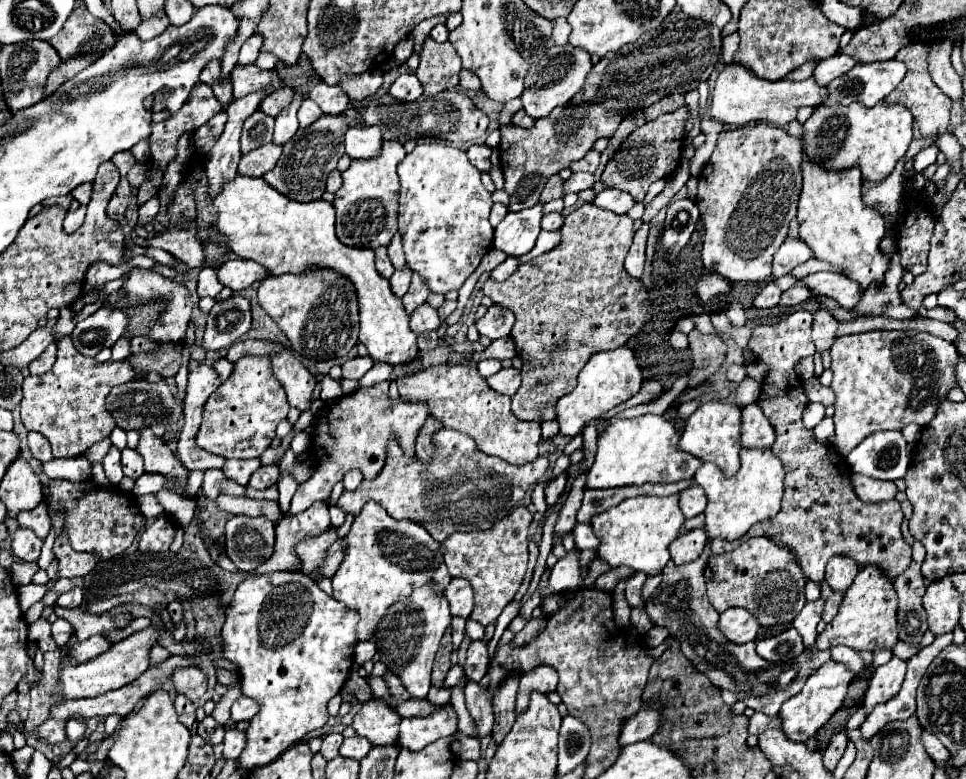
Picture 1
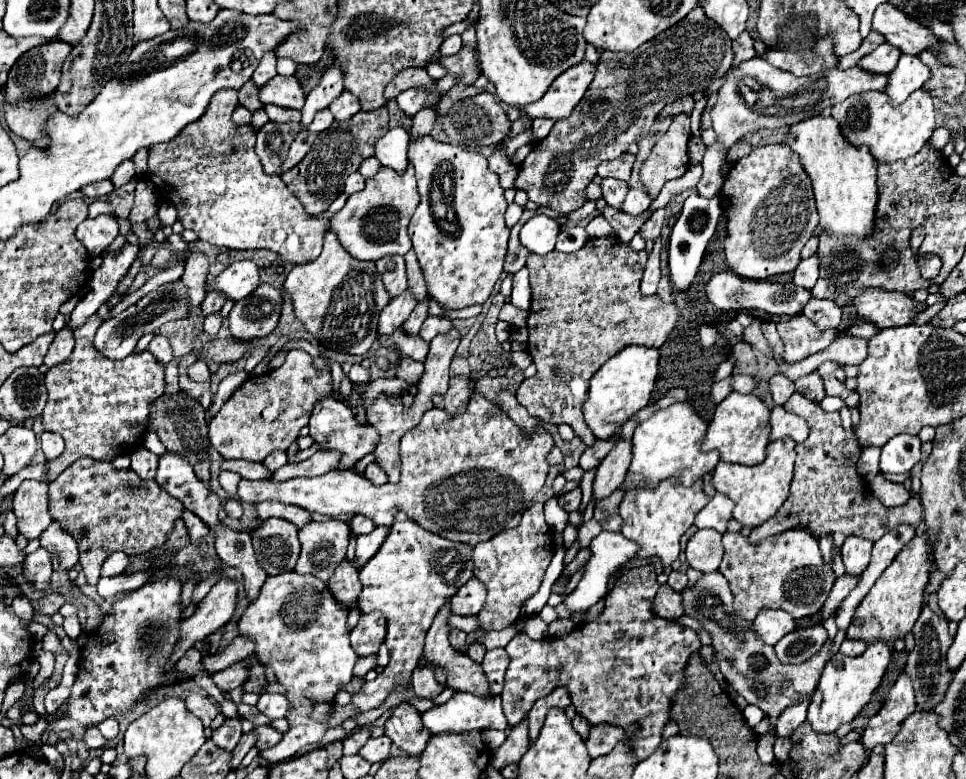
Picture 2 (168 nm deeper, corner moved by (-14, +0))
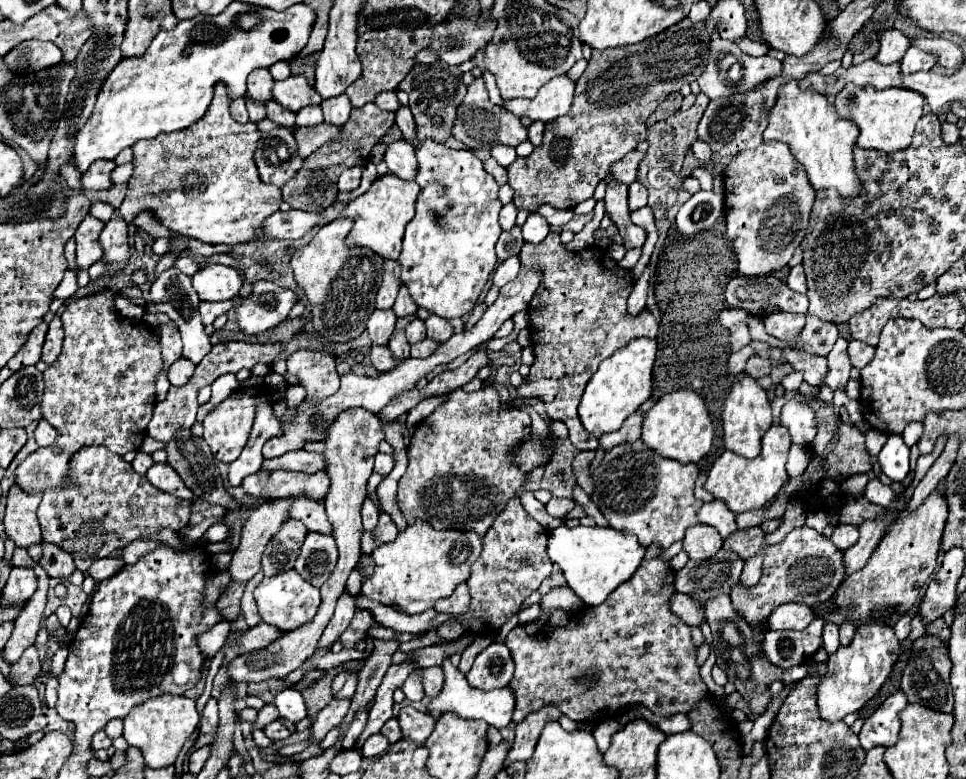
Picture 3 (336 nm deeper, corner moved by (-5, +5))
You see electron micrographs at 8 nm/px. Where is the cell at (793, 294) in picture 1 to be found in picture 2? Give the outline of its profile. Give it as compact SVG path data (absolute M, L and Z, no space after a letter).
M812 298L806 306L806 316L816 322L820 330L838 330L842 324L842 308L832 306L828 300L816 300Z

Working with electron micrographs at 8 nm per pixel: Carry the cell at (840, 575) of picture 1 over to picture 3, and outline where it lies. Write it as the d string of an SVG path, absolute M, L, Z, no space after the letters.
M837 525L831 535L831 541L839 551L847 551L851 545L855 545L857 539L859 539L859 529L855 525Z

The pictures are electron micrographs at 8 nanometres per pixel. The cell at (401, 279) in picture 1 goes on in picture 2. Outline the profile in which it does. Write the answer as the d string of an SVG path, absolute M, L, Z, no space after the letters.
M404 292L396 298L390 300L390 304L382 310L380 314L380 320L378 320L378 334L380 336L390 336L396 328L400 328L406 318L410 316L410 312L414 310L416 306L416 300L412 298L412 294Z

